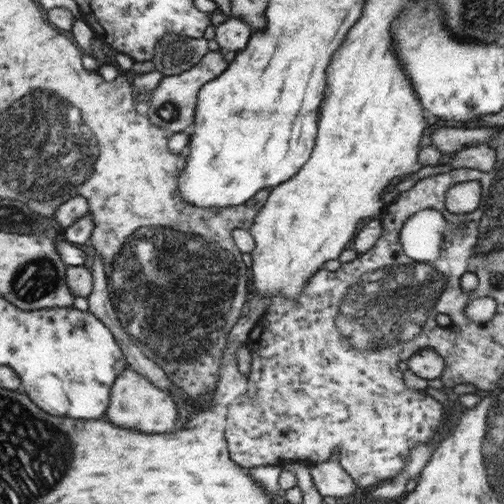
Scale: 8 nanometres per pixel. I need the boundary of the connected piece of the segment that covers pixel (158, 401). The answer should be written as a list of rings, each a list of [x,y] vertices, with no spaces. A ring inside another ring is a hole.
[[[125,366],[123,378],[119,378],[119,382],[113,384],[104,420],[114,423],[115,426],[137,431],[137,433],[153,435],[171,432],[175,418],[177,418],[177,412],[175,412],[171,394],[167,390],[159,390],[157,386],[153,386],[143,378],[143,375],[139,375]]]

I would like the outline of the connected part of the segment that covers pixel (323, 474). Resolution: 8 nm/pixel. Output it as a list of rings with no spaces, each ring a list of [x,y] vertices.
[[[335,455],[327,461],[309,465],[309,472],[314,487],[322,497],[346,497],[357,488],[357,484],[342,469]]]

